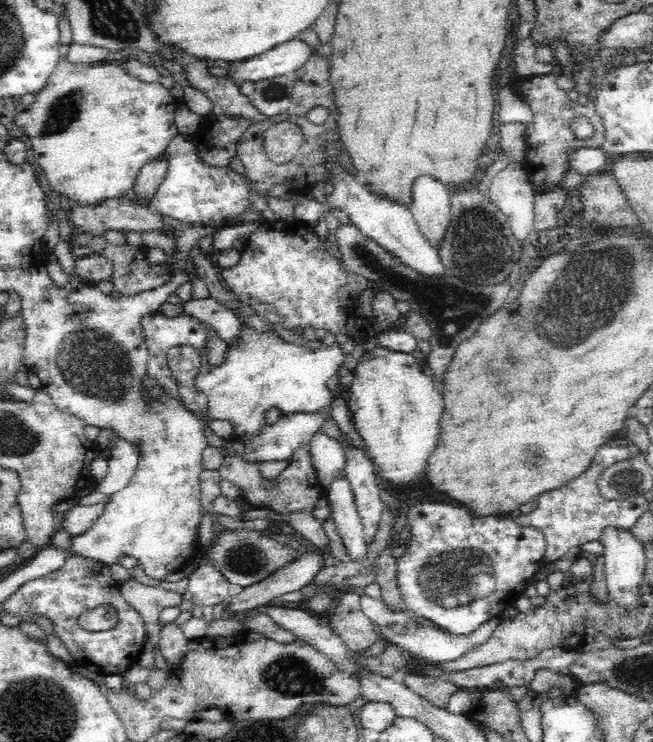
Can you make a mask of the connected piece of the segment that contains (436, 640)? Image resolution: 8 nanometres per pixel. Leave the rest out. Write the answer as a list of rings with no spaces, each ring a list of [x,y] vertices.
[[[362,594],[362,611],[374,621],[375,626],[379,629],[380,638],[385,642],[394,642],[400,645],[400,648],[406,649],[425,661],[433,663],[460,658],[460,656],[466,654],[466,652],[472,650],[475,646],[482,644],[482,641],[485,641],[490,636],[491,630],[494,630],[501,623],[499,617],[495,617],[480,624],[474,632],[459,635],[448,632],[446,629],[438,628],[438,626],[424,626],[418,622],[412,613],[408,611],[392,612],[385,606],[378,598]]]

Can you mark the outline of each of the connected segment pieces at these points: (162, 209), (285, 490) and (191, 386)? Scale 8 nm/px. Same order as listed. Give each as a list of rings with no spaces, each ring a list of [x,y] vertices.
[[[178,133],[168,143],[164,159],[168,163],[167,173],[148,206],[154,214],[169,216],[185,226],[196,223],[210,226],[235,217],[250,205],[260,211],[267,208],[266,201],[252,188],[242,170],[204,164],[198,158],[193,141],[182,133]]]
[[[302,445],[293,452],[291,463],[276,477],[277,484],[270,484],[259,472],[256,464],[248,463],[240,456],[226,456],[224,463],[218,468],[221,480],[228,480],[241,491],[242,498],[246,498],[256,508],[269,508],[282,513],[312,512],[318,506],[318,500],[325,496],[325,489],[319,482],[312,458],[309,455],[309,446]]]
[[[188,345],[172,347],[166,354],[166,362],[177,382],[177,394],[182,399],[182,403],[198,418],[208,417],[206,397],[196,387],[196,376],[200,372],[201,366],[199,352]]]

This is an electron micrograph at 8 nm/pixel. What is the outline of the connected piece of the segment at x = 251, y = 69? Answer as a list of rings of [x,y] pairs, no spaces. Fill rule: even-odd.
[[[298,40],[284,42],[268,52],[258,54],[253,58],[232,63],[228,68],[227,77],[235,83],[260,82],[275,76],[294,72],[314,55],[312,48]]]

